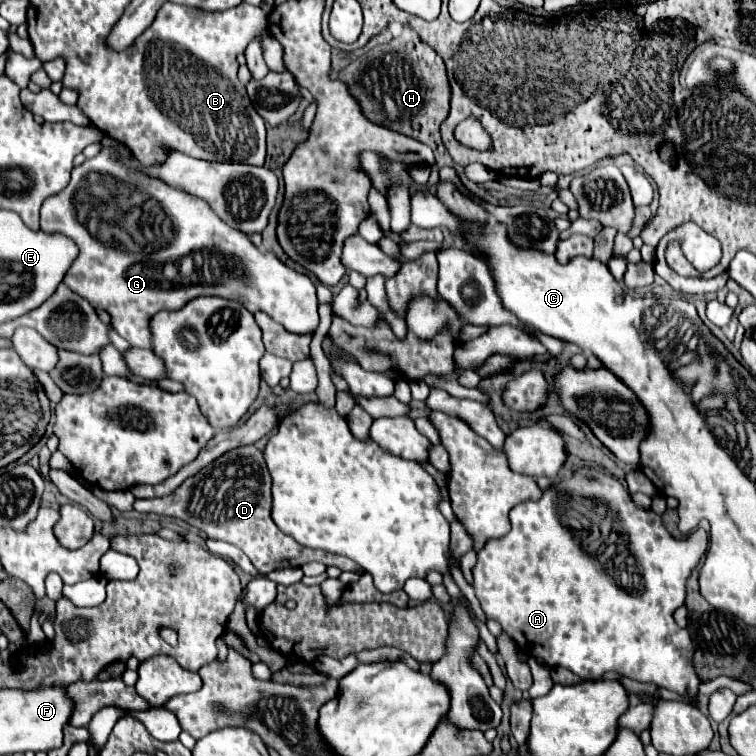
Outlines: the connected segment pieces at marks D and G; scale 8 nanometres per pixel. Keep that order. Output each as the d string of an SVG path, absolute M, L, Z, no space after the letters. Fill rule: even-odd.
M245 445L225 453L221 459L209 463L209 467L201 469L197 475L185 479L171 495L135 499L133 503L135 511L181 519L205 531L211 539L227 541L239 547L251 559L255 569L261 571L261 575L283 567L301 567L309 561L335 565L341 571L355 571L359 567L355 561L349 561L349 557L305 549L303 545L297 545L293 537L285 537L285 533L281 533L271 519L271 507L271 477L265 465L263 451L259 451L255 445Z
M101 149L97 157L73 169L69 185L43 203L41 229L47 233L65 233L77 243L79 257L67 271L65 285L81 297L87 297L95 309L109 311L111 327L133 347L151 349L149 321L157 311L179 309L199 295L235 299L251 313L265 311L291 333L313 335L319 325L319 303L309 275L287 267L271 251L259 251L245 233L225 225L209 209L207 201L189 197L189 193L157 177L149 177L139 169L129 169L129 165L123 165L117 149ZM91 195L99 195L101 203L91 205L95 199ZM135 211L141 213L137 219L133 217ZM201 249L221 253L227 267L223 281L163 289L163 265L177 265L177 259Z

